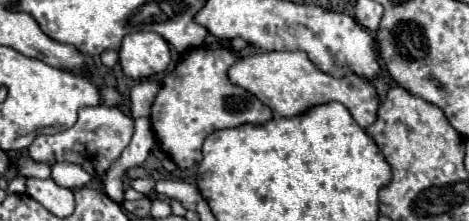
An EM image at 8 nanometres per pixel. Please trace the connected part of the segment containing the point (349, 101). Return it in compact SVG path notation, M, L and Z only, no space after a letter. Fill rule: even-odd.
M272 51L272 53L256 53L256 55L246 55L240 57L230 69L228 69L228 79L246 89L248 93L256 95L264 105L268 105L274 113L280 117L294 117L304 113L308 107L326 103L326 101L338 101L356 119L360 127L368 127L376 121L376 111L378 111L378 95L376 89L366 81L356 75L346 75L344 79L334 79L322 71L318 71L308 55L304 51Z

